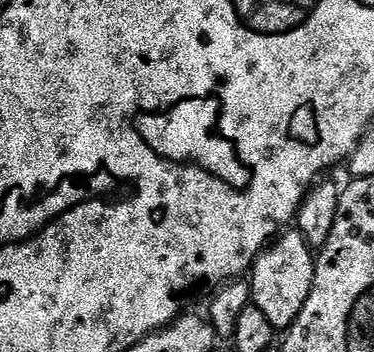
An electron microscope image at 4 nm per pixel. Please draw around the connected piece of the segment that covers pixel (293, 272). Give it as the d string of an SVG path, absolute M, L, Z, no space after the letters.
M294 228L287 229L281 237L271 241L254 259L248 278L252 304L268 316L268 324L272 324L275 331L289 330L296 316L300 316L300 308L304 308L304 300L308 300L308 292L312 292L315 261L315 251Z

